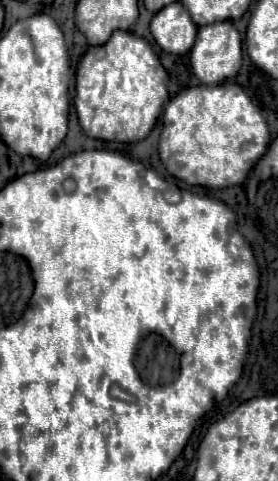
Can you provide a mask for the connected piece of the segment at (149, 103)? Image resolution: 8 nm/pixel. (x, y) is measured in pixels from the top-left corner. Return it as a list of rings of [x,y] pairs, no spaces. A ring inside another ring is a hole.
[[[129,31],[113,33],[107,45],[89,47],[77,67],[75,109],[83,131],[101,141],[135,143],[149,135],[169,99],[163,69],[153,47]]]

